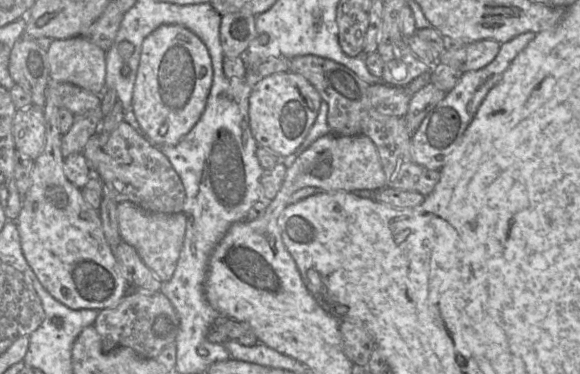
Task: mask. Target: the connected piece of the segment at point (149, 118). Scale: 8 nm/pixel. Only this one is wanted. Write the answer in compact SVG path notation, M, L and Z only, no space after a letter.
M162 25L142 44L131 110L141 133L155 146L177 144L200 118L212 84L211 57L204 43L180 25Z

